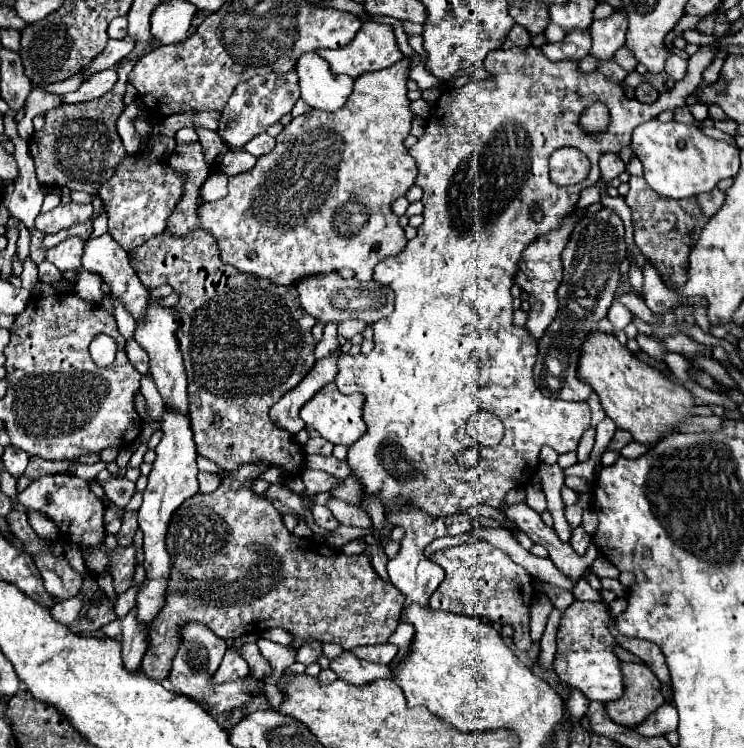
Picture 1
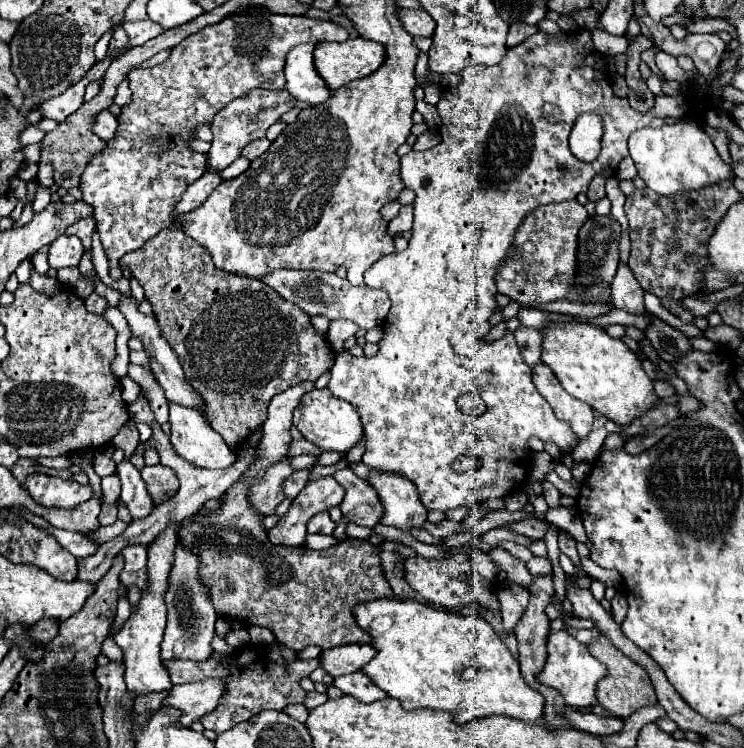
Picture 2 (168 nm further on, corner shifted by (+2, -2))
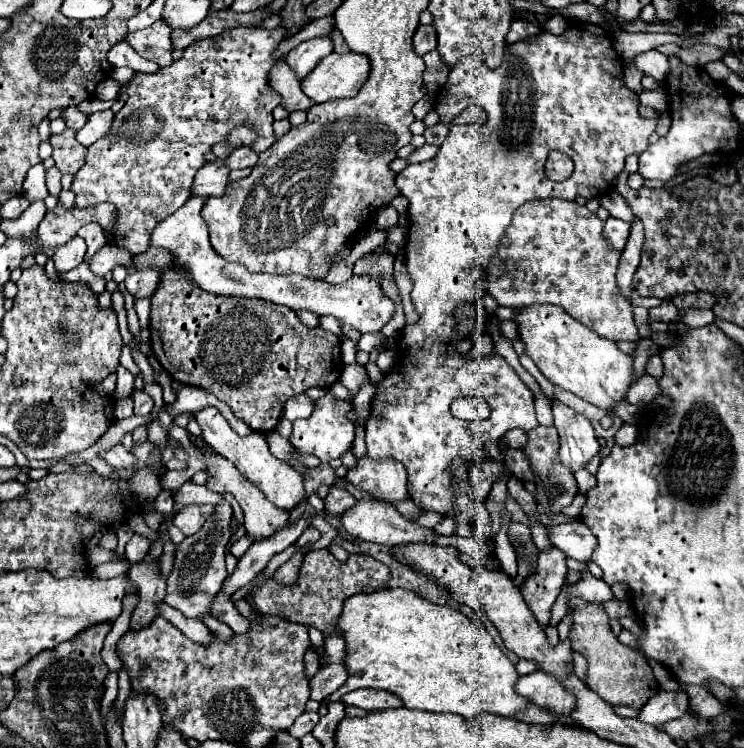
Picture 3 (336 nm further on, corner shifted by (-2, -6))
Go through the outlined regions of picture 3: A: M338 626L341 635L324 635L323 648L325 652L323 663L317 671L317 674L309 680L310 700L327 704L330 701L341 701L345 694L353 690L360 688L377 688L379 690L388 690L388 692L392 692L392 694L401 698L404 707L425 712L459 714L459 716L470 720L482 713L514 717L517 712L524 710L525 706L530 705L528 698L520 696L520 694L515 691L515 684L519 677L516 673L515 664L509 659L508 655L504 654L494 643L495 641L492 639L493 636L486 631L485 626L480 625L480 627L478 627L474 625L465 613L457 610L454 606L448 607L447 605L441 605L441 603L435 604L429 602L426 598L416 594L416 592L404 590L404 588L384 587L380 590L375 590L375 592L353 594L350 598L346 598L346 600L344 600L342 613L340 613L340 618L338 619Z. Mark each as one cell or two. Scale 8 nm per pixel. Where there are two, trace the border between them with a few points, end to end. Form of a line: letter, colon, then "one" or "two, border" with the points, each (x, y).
A: two, border (341, 635), (344, 643), (343, 663), (346, 679), (342, 685), (323, 701)

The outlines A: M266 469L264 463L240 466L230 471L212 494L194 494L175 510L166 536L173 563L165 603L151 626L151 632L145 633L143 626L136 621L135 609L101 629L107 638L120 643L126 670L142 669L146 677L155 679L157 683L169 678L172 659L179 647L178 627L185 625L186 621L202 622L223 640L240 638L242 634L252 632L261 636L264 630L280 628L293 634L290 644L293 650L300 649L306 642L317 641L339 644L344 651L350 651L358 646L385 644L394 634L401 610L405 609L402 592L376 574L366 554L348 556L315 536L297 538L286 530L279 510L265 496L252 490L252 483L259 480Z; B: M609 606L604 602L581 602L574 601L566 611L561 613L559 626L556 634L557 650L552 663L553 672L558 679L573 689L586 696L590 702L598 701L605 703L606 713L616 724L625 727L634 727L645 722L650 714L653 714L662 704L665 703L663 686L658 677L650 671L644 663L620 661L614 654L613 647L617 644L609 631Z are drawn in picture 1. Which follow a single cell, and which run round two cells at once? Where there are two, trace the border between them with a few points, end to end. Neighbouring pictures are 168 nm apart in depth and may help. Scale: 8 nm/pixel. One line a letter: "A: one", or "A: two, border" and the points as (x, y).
A: two, border (148, 634), (148, 647), (140, 662), (141, 668)
B: two, border (621, 662), (620, 670), (623, 691), (619, 697), (605, 703)

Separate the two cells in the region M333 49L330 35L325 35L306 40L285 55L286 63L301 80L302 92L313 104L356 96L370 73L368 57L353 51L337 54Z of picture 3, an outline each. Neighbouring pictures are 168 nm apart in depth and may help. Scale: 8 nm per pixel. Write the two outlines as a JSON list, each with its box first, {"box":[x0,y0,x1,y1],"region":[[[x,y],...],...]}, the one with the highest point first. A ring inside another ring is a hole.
[{"box":[285,35,334,80],"region":[[[330,35],[311,38],[302,42],[285,55],[286,63],[294,69],[294,73],[302,80],[315,68],[315,64],[334,49]]]},{"box":[301,51,369,104],"region":[[[332,51],[301,80],[301,89],[313,104],[352,98],[360,91],[369,73],[368,57],[353,51],[347,54]]]}]

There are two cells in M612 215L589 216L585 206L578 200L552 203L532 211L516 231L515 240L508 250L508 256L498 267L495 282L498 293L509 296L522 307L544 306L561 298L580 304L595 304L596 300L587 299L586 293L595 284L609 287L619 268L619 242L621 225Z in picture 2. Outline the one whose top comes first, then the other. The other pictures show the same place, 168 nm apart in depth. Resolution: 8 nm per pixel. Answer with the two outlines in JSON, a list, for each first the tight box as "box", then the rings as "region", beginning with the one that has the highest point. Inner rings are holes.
[{"box":[498,200,588,309],"region":[[[578,200],[547,204],[532,211],[518,227],[508,256],[498,267],[498,293],[531,309],[567,298],[575,281],[578,231],[588,217],[588,211]]]},{"box":[567,215,622,304],"region":[[[612,215],[589,216],[588,221],[578,231],[575,281],[567,294],[567,300],[570,302],[595,304],[596,300],[587,299],[587,291],[593,289],[595,284],[602,284],[608,288],[616,277],[620,263],[619,242],[622,233],[620,223],[612,217]]]}]

